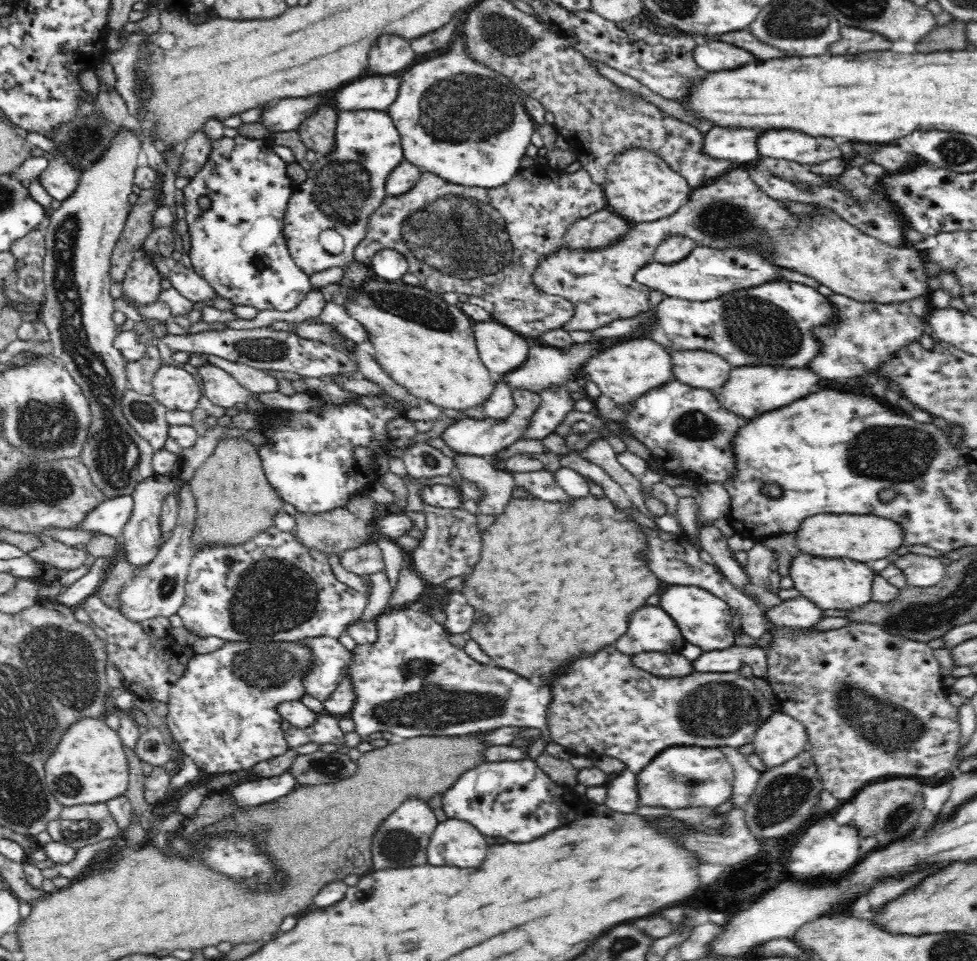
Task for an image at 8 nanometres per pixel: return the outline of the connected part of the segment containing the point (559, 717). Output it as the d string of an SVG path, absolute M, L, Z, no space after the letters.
M608 644L600 647L594 652L581 652L567 667L558 670L558 674L552 678L550 684L551 699L545 708L545 719L548 725L548 734L556 744L563 746L570 754L601 754L601 756L610 756L618 758L626 768L632 772L640 772L644 766L648 766L660 752L673 747L700 746L700 748L720 748L729 746L730 748L740 748L744 744L752 743L755 737L756 729L773 713L772 704L763 697L760 690L757 689L750 678L744 678L737 672L700 672L694 671L692 674L681 677L663 677L656 676L651 672L640 668L635 663L633 655L620 652L615 645Z

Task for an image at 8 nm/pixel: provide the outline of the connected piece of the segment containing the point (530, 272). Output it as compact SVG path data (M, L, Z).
M535 166L536 172L532 172L529 168L520 169L518 176L514 180L510 180L496 188L464 188L460 184L448 184L446 180L440 180L440 176L432 176L430 172L422 172L416 181L416 184L406 193L400 196L385 196L382 204L378 208L372 211L372 214L368 215L364 236L360 239L360 242L354 247L354 258L364 261L364 263L370 264L371 258L382 249L392 249L404 255L407 260L408 272L414 274L419 278L419 286L435 293L444 294L445 292L456 292L457 294L464 293L468 296L480 296L487 301L490 301L494 308L492 320L496 320L502 325L508 326L512 330L524 335L528 338L539 338L539 334L544 329L551 329L554 327L560 327L569 320L572 320L576 305L560 295L548 294L542 289L538 288L538 285L534 283L534 272L538 268L538 264L542 260L546 260L548 256L556 254L560 249L564 248L564 235L568 230L568 227L575 223L576 220L590 216L592 213L598 212L607 207L606 196L604 196L603 187L598 183L595 183L587 170L580 168L574 173L564 173L558 169L550 168L548 166Z

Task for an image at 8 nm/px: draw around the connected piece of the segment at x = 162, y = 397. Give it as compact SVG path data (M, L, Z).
M164 364L152 378L153 396L167 410L192 412L197 408L201 390L194 376L178 366Z

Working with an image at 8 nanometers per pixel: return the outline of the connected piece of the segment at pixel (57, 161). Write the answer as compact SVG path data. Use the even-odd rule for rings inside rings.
M30 132L26 134L26 140L29 145L38 146L40 150L52 155L48 167L38 177L48 193L59 201L72 196L78 188L82 170L78 169L77 164L71 164L68 156L60 147L56 147L58 143L52 142L52 139Z

